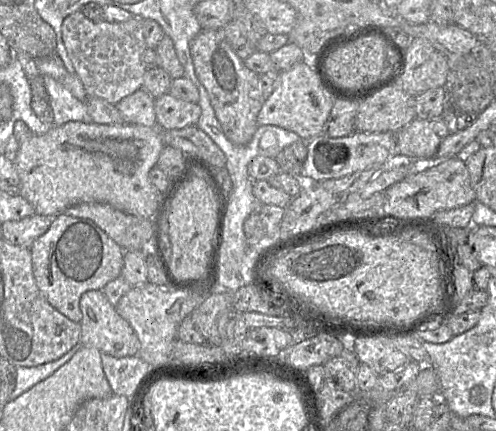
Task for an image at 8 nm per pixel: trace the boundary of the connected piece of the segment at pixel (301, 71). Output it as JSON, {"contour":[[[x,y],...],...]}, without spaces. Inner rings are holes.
{"contour":[[[313,59],[294,64],[289,69],[274,74],[271,95],[264,100],[257,116],[258,125],[274,125],[297,134],[302,140],[311,140],[324,133],[334,99],[318,78]]]}

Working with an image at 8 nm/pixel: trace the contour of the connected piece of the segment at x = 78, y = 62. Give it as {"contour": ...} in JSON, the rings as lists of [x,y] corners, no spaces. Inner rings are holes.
{"contour":[[[78,11],[63,20],[61,31],[74,73],[80,78],[87,95],[116,105],[142,87],[146,72],[143,53],[147,48],[142,18],[133,16],[124,22],[94,22]]]}

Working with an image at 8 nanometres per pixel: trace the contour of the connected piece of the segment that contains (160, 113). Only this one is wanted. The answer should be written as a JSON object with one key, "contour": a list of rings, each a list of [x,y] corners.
{"contour":[[[165,93],[155,99],[157,126],[163,130],[182,129],[197,124],[201,116],[198,103],[191,103]]]}

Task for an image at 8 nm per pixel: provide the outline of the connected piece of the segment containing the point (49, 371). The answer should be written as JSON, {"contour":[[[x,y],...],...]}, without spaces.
{"contour":[[[79,340],[79,342],[71,350],[53,362],[35,367],[16,367],[16,385],[10,395],[10,401],[15,400],[39,382],[50,377],[61,366],[68,362],[82,347],[83,344]]]}

